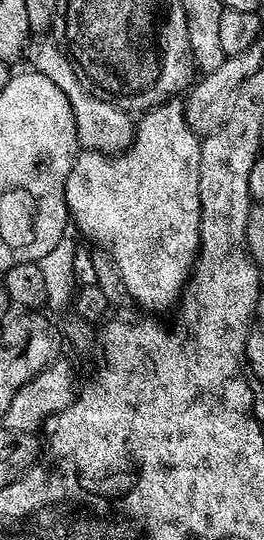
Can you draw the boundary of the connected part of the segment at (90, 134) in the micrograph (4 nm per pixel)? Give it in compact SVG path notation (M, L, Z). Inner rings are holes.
M58 44L43 45L35 53L34 72L45 75L45 79L53 79L57 87L69 99L75 111L75 119L79 126L79 144L84 150L92 153L105 153L108 155L122 155L130 149L135 139L136 126L133 117L128 110L111 104L110 101L102 101L92 97L79 83L79 75L71 63L71 58ZM132 117L132 121L131 121Z

